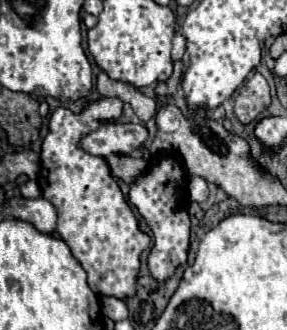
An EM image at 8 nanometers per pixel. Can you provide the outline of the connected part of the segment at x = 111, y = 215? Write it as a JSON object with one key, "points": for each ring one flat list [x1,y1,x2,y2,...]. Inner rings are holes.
{"points":[[101,98,97,102,89,102,81,114,73,114,71,110,59,106,49,120,49,134,43,140,41,146,41,176,39,186,43,190,43,196,57,208,59,220,57,220,57,234,65,240,65,244,71,248,73,256,79,260,83,270,87,272,87,284,89,288,99,296,115,296,115,298,129,298,135,294,137,274,139,274,139,256,149,246,149,236,143,234,137,226,137,218,131,212,127,198,121,194,119,186,115,184,109,166,99,156,89,156,81,148,77,148,77,142,81,136,93,132,101,120,119,118,123,112,123,102,117,98]]}

